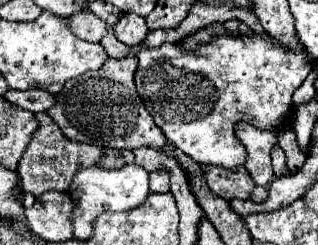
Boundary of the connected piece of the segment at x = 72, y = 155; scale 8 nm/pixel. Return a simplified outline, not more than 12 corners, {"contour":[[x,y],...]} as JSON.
{"contour":[[47,112],[17,166],[23,192],[67,192],[103,148],[67,140]]}

